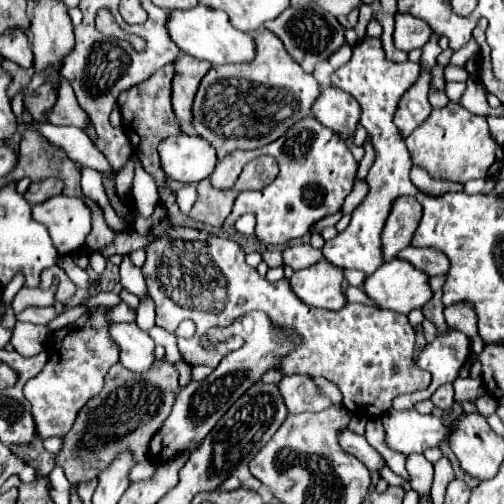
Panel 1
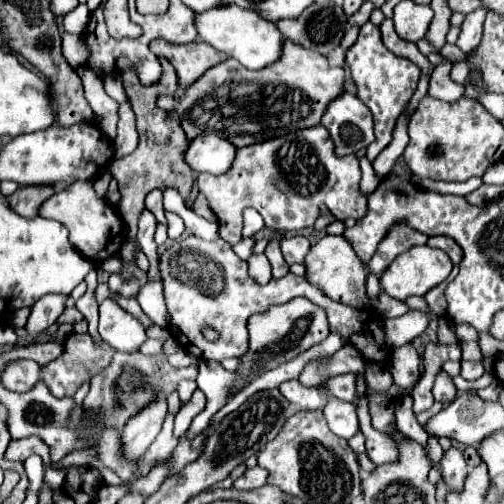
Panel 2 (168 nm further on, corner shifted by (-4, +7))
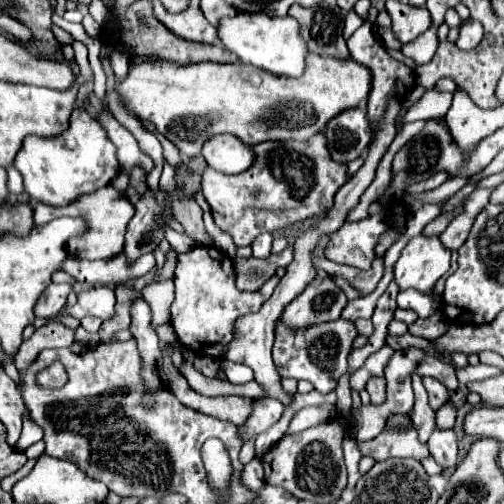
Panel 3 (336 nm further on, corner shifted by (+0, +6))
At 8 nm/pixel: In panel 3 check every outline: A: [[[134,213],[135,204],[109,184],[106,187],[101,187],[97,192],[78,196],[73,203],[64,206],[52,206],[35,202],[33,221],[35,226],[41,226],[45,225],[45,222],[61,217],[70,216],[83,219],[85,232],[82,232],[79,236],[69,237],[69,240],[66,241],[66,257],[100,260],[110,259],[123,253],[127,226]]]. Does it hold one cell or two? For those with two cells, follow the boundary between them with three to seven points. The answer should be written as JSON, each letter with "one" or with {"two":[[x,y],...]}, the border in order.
{"A":"one"}

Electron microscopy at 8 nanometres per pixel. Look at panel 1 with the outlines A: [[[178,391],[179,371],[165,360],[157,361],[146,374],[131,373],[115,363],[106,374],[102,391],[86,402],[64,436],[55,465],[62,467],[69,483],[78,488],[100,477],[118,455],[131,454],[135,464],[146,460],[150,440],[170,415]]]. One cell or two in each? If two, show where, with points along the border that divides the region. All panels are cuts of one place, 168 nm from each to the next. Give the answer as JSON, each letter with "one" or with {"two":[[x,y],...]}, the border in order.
{"A":"one"}

